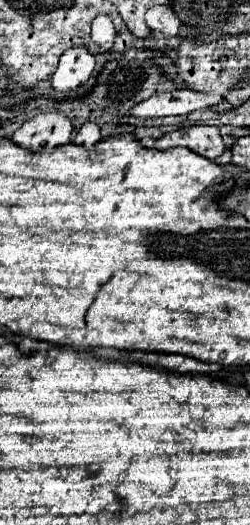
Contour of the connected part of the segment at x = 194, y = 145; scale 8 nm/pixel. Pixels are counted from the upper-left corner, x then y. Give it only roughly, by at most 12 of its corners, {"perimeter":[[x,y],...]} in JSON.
{"perimeter":[[181,127],[155,149],[187,147],[207,159],[225,149],[219,127]]}

